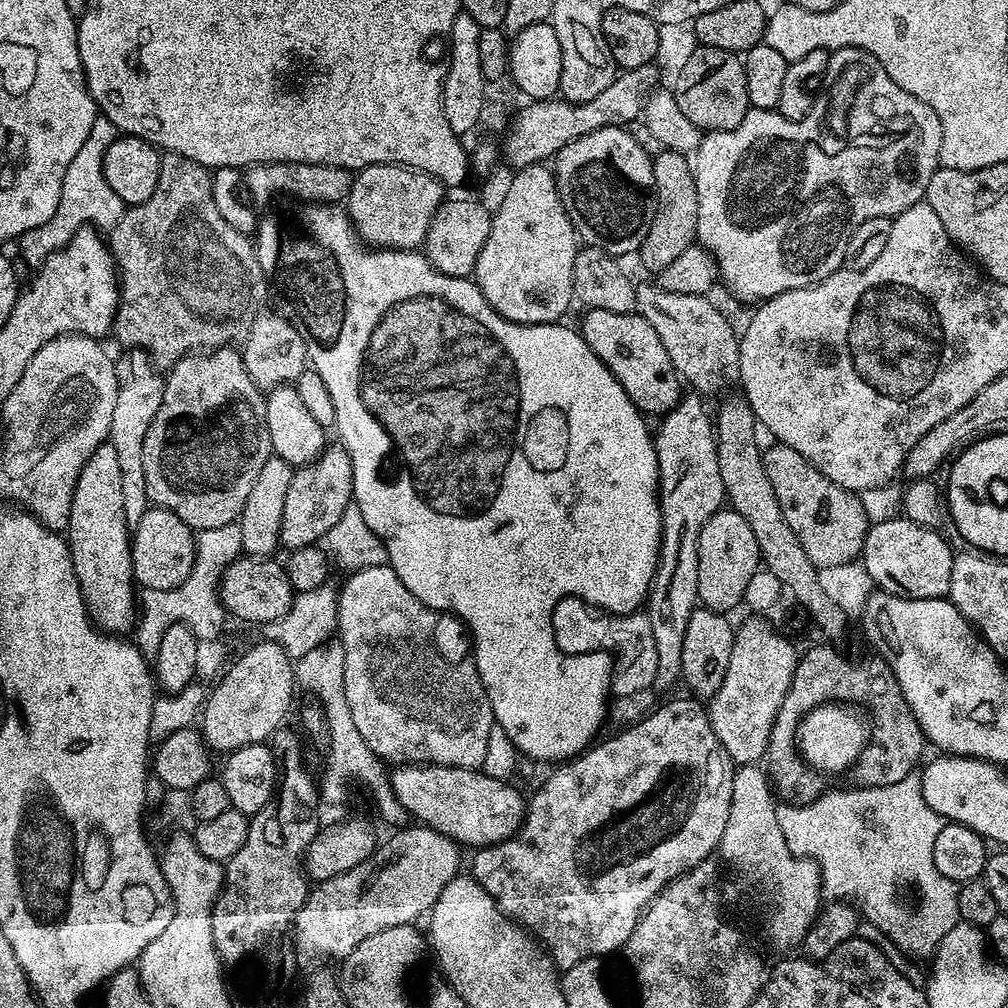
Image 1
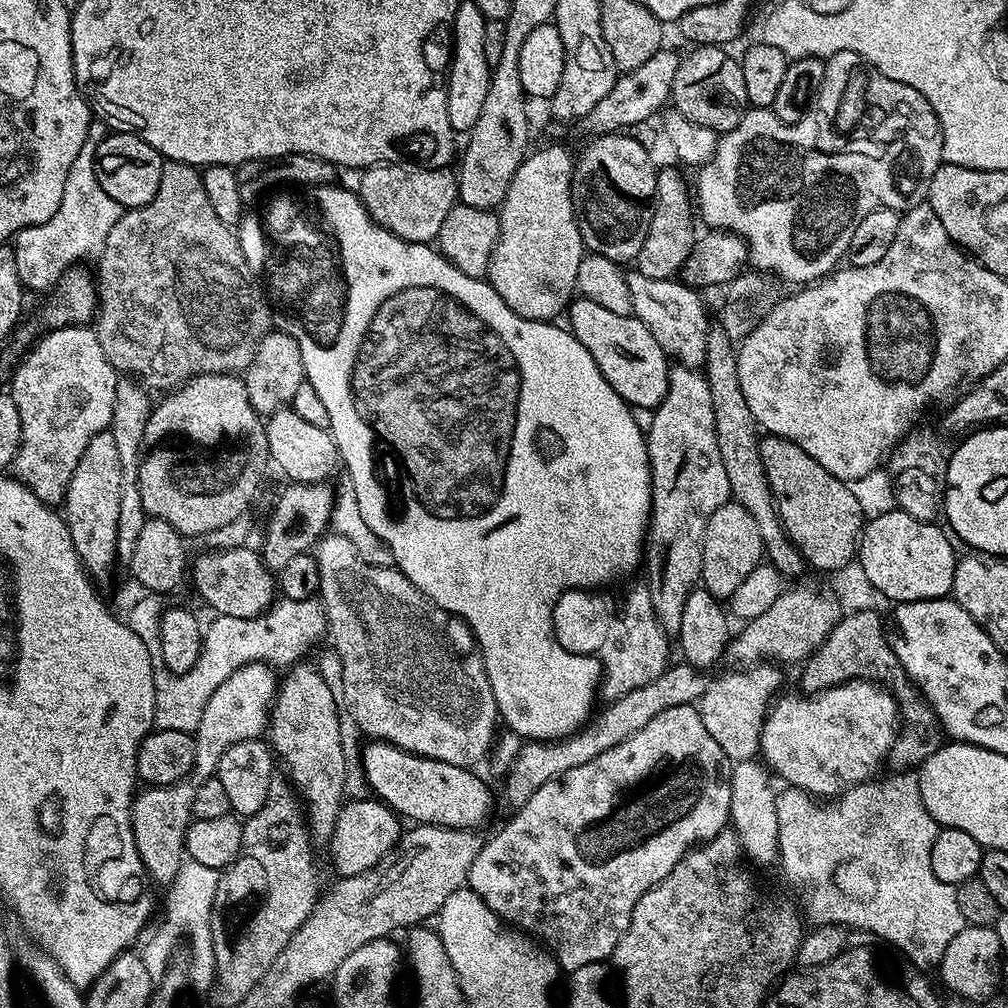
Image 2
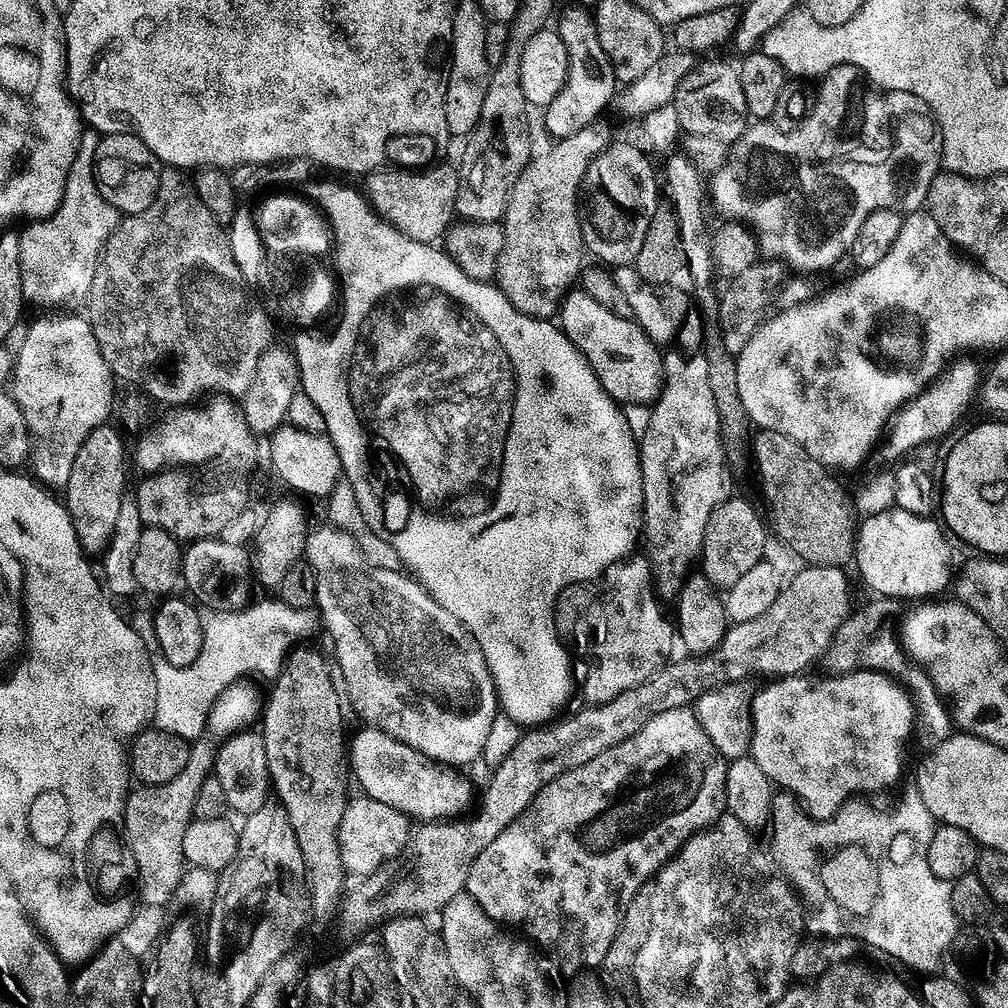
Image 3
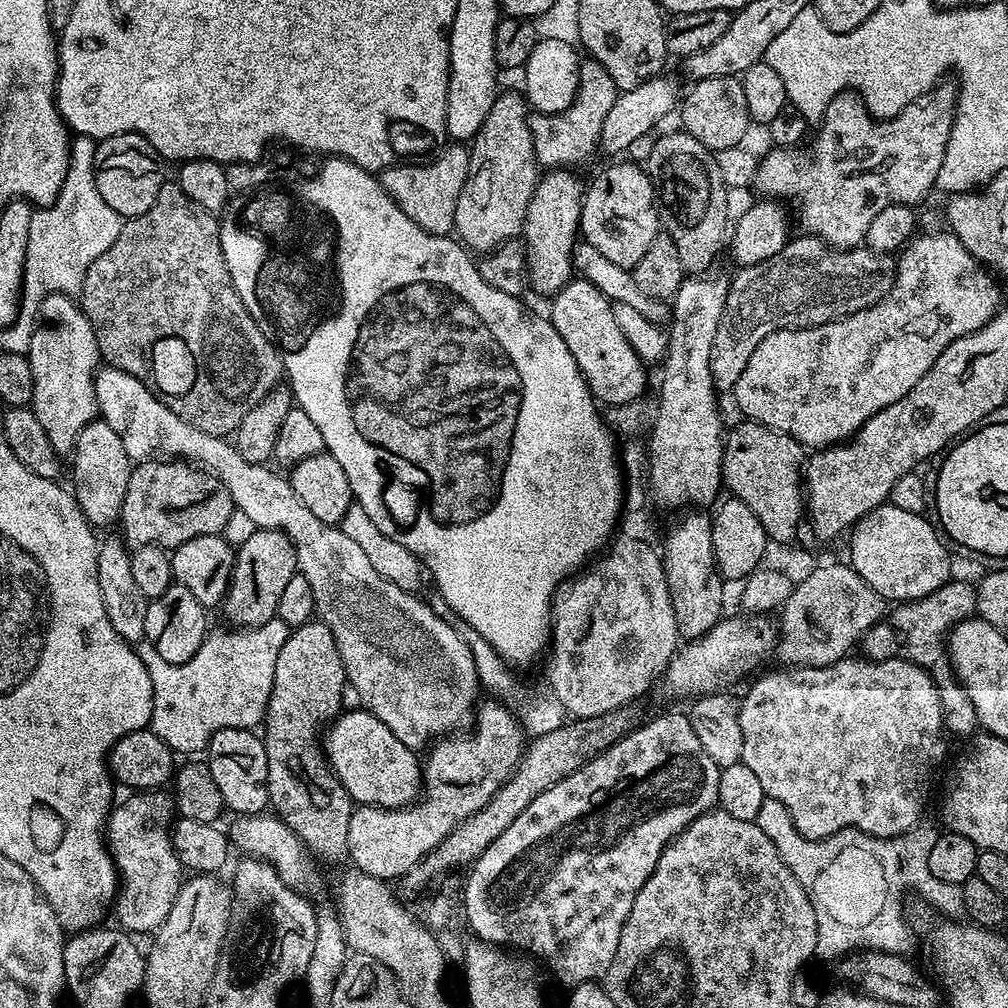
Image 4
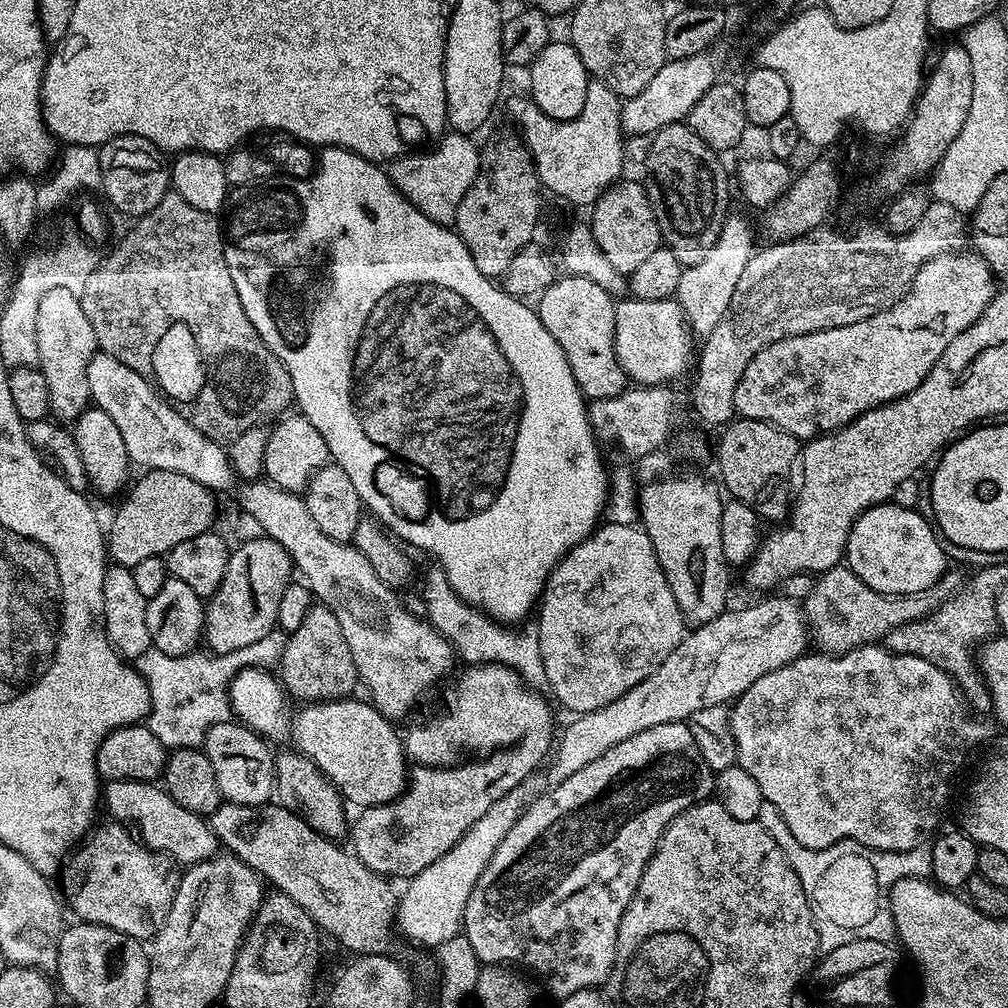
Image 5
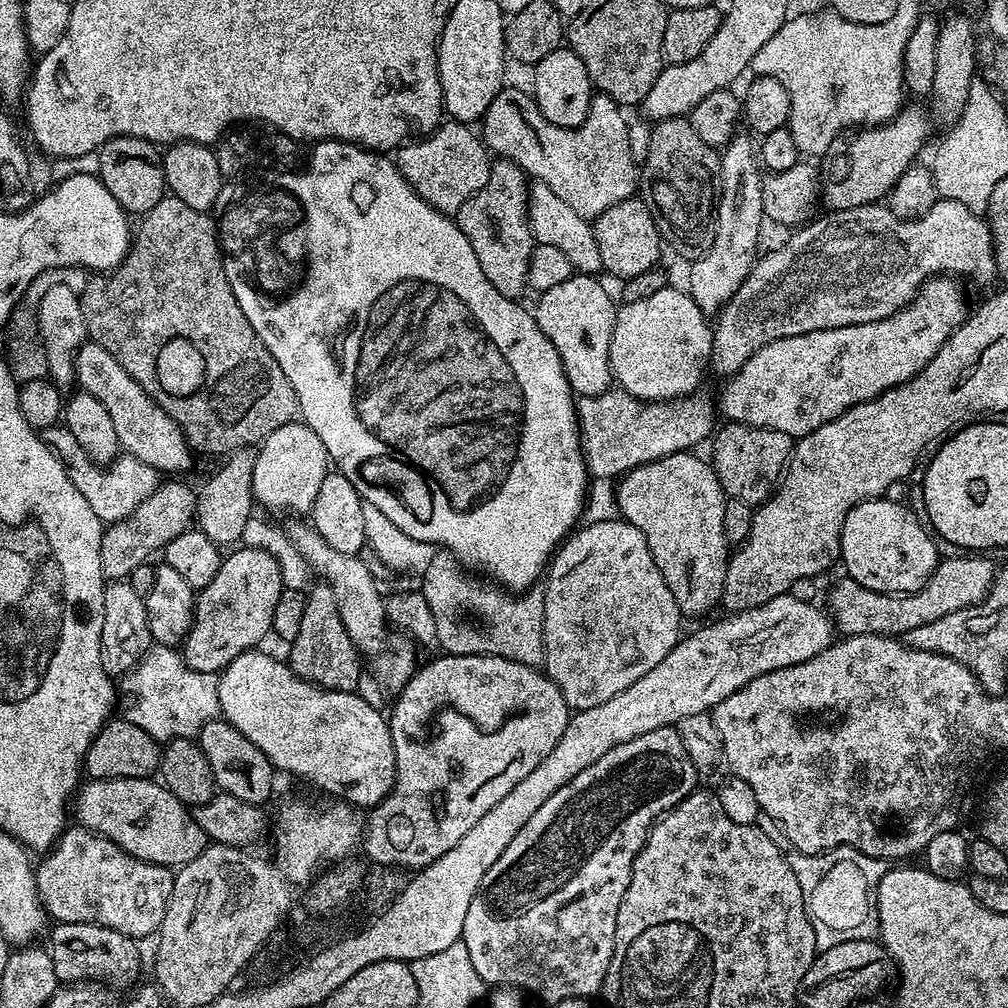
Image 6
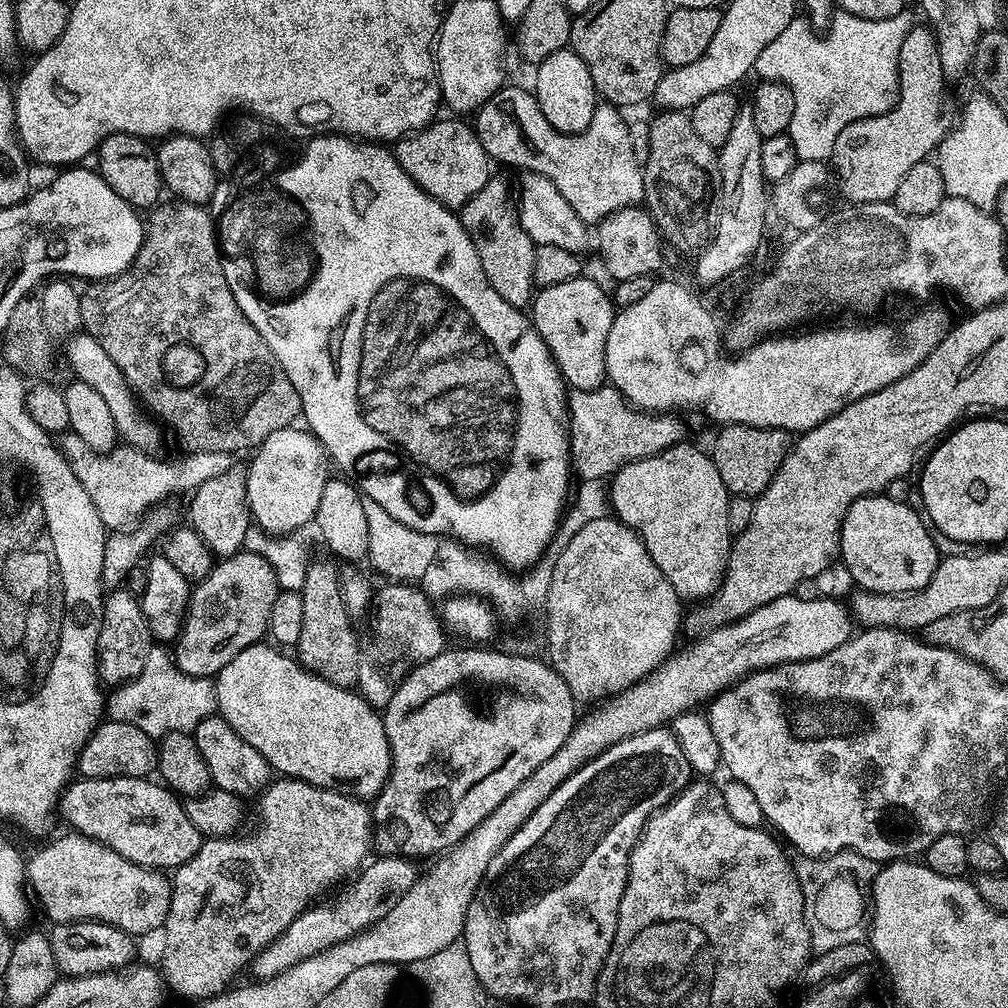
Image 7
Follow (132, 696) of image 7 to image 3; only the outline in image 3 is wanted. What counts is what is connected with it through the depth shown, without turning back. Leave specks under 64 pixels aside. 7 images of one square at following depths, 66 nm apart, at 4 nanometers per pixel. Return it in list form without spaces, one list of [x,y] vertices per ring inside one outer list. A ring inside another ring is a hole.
[[[278,598],[262,600],[251,606],[228,611],[199,607],[202,649],[190,666],[167,667],[160,648],[148,649],[151,665],[154,666],[157,691],[153,720],[155,727],[190,742],[198,740],[207,731],[209,713],[221,694],[216,692],[216,688],[188,688],[188,684],[196,684],[196,680],[188,680],[188,676],[184,676],[186,672],[226,672],[228,658],[228,682],[232,686],[243,681],[243,676],[261,676],[265,682],[271,682],[282,670],[285,656],[301,642],[307,641],[304,639],[318,628],[318,612],[315,607],[291,608]]]

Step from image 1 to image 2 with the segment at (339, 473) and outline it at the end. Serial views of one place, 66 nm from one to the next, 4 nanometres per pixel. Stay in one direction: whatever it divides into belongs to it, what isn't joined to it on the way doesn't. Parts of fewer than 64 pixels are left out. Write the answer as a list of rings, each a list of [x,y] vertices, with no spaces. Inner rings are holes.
[[[331,483],[287,485],[289,488],[280,496],[272,517],[268,520],[268,529],[264,532],[262,555],[267,568],[279,570],[289,564],[298,554],[315,549],[316,541],[329,531],[332,523],[332,507],[336,501]]]

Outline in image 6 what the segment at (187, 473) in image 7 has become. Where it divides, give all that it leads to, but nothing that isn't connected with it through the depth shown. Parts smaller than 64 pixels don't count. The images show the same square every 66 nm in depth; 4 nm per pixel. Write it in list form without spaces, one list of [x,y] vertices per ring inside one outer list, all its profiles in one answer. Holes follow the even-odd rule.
[[[66,427],[45,428],[42,439],[60,457],[64,469],[70,474],[70,480],[74,482],[74,486],[78,486],[78,494],[82,494],[82,498],[90,502],[90,510],[94,510],[94,514],[98,514],[98,518],[105,525],[116,524],[127,516],[132,516],[134,510],[138,510],[138,506],[142,506],[142,502],[146,502],[146,498],[150,498],[150,494],[154,494],[154,490],[162,482],[160,472],[127,454],[117,456],[106,465],[94,463],[90,454],[86,454],[86,450],[78,442],[78,438],[74,438],[74,434],[70,434]]]

